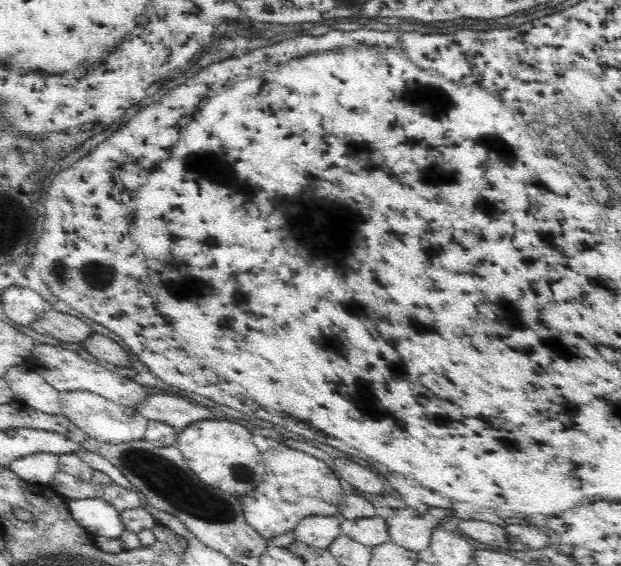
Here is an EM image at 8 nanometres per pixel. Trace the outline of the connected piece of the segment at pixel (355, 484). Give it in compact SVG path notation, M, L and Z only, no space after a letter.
M335 458L335 464L337 464L337 474L341 478L345 478L351 484L351 488L355 488L359 492L367 492L367 494L385 495L377 474L373 474L371 470L359 466L351 460L345 460L345 458Z

